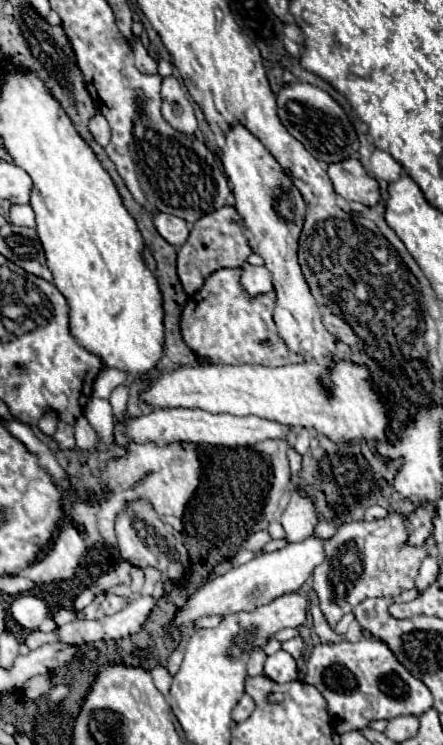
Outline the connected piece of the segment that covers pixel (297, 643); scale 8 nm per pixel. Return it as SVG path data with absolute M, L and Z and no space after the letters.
M300 636L290 638L290 640L282 642L282 650L290 652L296 660L300 660L300 658L302 658L302 648L304 648L304 642L302 642L302 638L300 638Z

